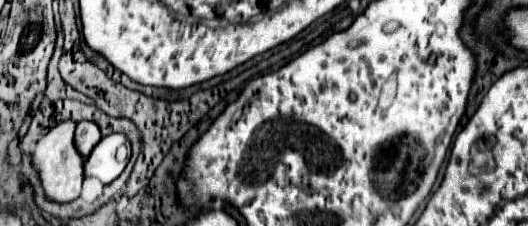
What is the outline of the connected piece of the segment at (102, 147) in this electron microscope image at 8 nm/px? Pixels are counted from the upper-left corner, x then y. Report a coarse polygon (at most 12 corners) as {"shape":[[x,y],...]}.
{"shape":[[123,133],[107,135],[87,157],[85,177],[107,185],[131,159]]}

